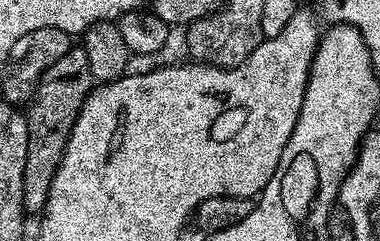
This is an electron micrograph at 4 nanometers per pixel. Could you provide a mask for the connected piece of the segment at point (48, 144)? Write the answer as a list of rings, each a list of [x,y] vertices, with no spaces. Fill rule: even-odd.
[[[73,47],[40,76],[40,84],[32,90],[26,109],[29,131],[29,149],[26,151],[24,173],[24,207],[29,214],[39,214],[50,195],[50,183],[58,171],[58,163],[64,154],[66,143],[72,134],[74,123],[82,103],[92,92],[94,82],[90,71],[90,59],[82,47]]]

